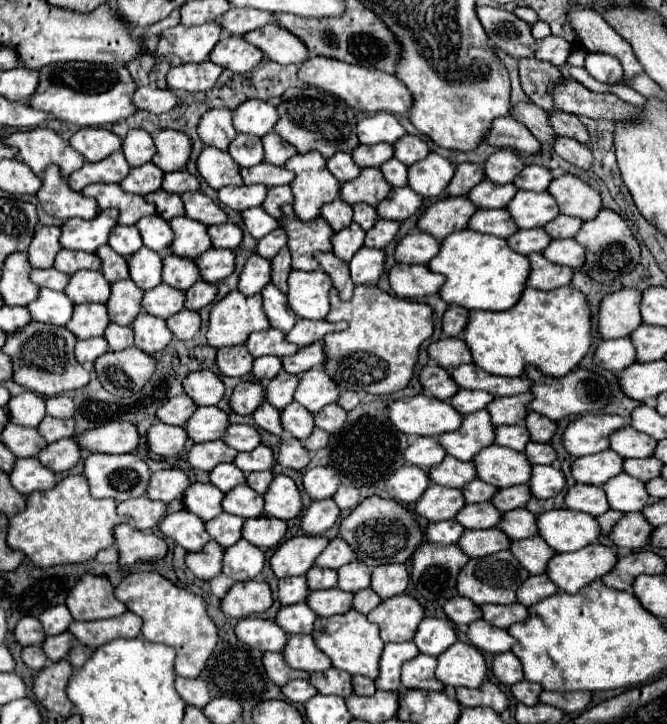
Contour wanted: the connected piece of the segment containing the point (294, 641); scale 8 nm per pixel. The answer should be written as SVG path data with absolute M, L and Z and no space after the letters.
M290 635L284 649L284 657L290 667L308 673L326 671L332 667L330 657L316 647L312 635Z

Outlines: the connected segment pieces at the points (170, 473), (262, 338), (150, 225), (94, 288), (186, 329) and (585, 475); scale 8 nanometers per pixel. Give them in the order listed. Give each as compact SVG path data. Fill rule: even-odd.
M164 469L152 473L146 493L154 501L170 503L174 499L182 499L188 487L190 487L190 479L182 469Z
M266 329L266 331L252 333L246 341L246 347L254 357L262 357L262 355L286 357L286 355L294 355L300 349L298 345L288 343L286 333L280 329Z
M150 215L150 217L142 217L136 227L140 229L142 241L148 249L160 253L160 255L168 255L172 239L174 239L174 231L170 227L168 221L164 221L160 215Z
M78 271L70 277L66 295L78 303L106 303L110 297L110 283L100 271Z
M182 309L182 313L176 313L174 317L170 317L166 325L170 325L170 331L174 333L174 337L178 337L180 341L188 341L200 331L202 319L198 311Z
M606 449L602 453L596 455L586 455L586 457L578 457L572 461L572 475L574 479L582 479L582 483L588 485L604 485L604 483L596 483L594 479L612 479L616 475L620 475L624 459L614 453L612 449Z

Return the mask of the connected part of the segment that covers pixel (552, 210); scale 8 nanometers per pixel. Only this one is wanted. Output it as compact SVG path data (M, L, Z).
M518 191L506 209L510 209L510 215L520 229L544 227L560 215L558 203L548 191Z

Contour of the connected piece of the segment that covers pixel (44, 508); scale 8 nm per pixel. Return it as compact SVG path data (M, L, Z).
M68 475L54 489L38 491L28 497L28 509L10 519L8 545L24 551L34 565L54 567L84 563L98 551L114 543L114 527L126 519L116 513L114 499L94 499L84 475Z

